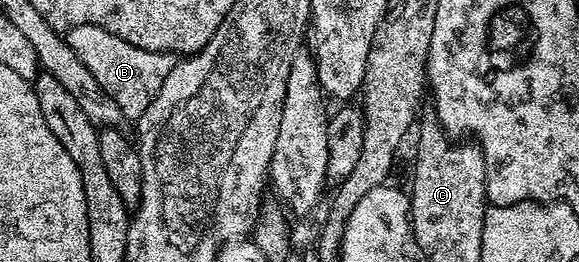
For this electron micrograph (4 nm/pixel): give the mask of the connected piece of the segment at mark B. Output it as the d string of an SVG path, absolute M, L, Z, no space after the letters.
M92 24L73 26L65 31L64 39L129 120L137 120L144 108L156 100L160 86L164 84L168 72L172 72L176 61L175 55L136 48L136 44L128 44L128 40L120 40L120 36Z

